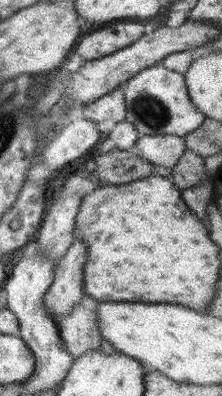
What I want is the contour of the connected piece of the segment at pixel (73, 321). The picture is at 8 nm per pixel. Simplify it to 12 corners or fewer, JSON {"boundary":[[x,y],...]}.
{"boundary":[[84,298],[58,322],[66,350],[77,359],[100,349],[97,302]]}

